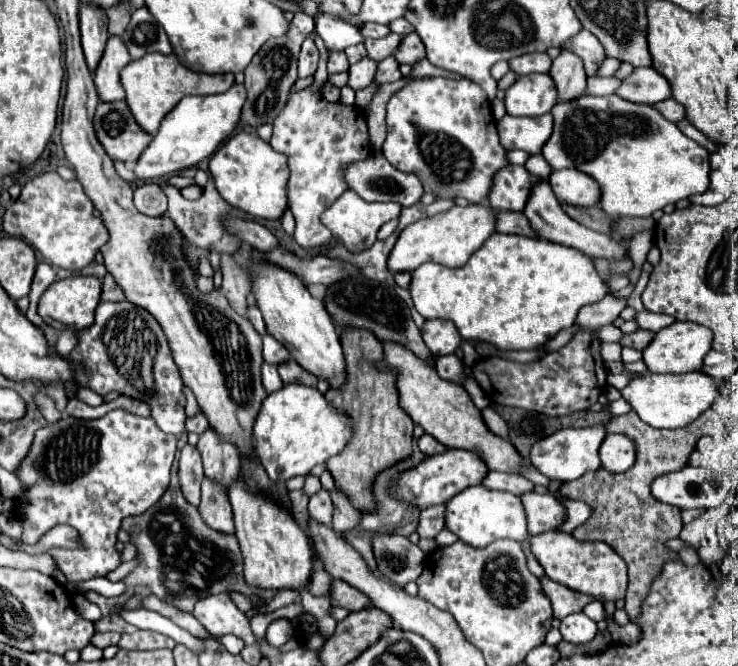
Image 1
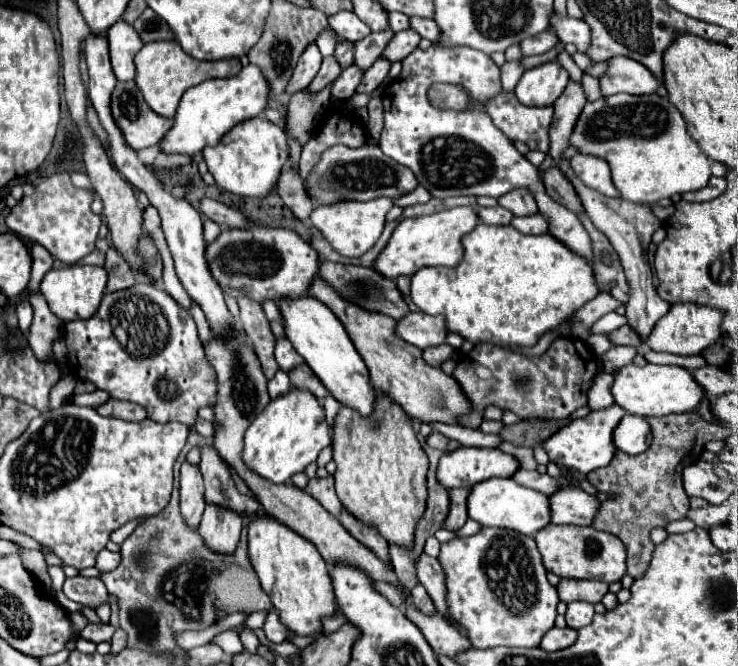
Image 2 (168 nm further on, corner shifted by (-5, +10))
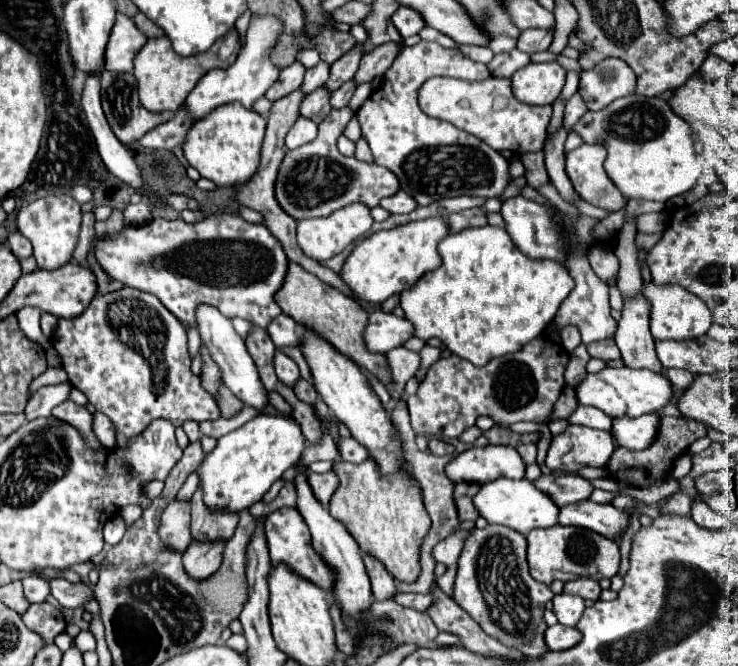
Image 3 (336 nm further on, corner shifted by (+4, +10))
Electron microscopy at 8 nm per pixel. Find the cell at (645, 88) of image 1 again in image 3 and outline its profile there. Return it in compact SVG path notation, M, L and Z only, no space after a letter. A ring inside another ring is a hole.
M604 60L590 72L580 74L580 90L588 110L598 112L616 98L634 94L636 74L622 60Z

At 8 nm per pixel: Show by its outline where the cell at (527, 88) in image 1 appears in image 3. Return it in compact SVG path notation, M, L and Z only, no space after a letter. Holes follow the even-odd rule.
M558 62L526 64L512 74L514 96L526 104L552 104L562 92L566 70Z

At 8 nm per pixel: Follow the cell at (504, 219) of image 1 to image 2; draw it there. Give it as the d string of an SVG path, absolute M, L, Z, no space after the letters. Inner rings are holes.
M501 206L477 208L477 214L483 224L511 224L511 220L515 218L513 212L509 212L507 208L501 208Z

